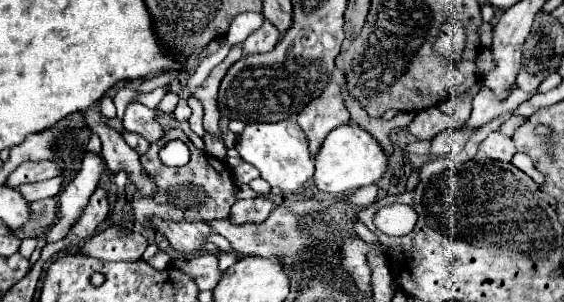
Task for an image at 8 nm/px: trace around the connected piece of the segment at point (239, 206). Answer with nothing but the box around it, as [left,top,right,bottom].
[230,197,274,225]

